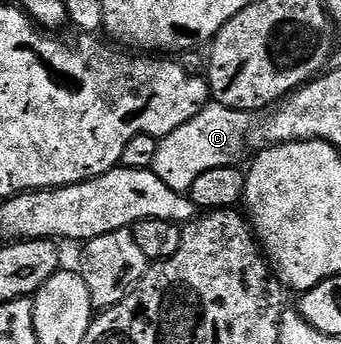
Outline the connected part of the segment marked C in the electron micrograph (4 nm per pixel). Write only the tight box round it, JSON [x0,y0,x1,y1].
[153,101,255,193]

